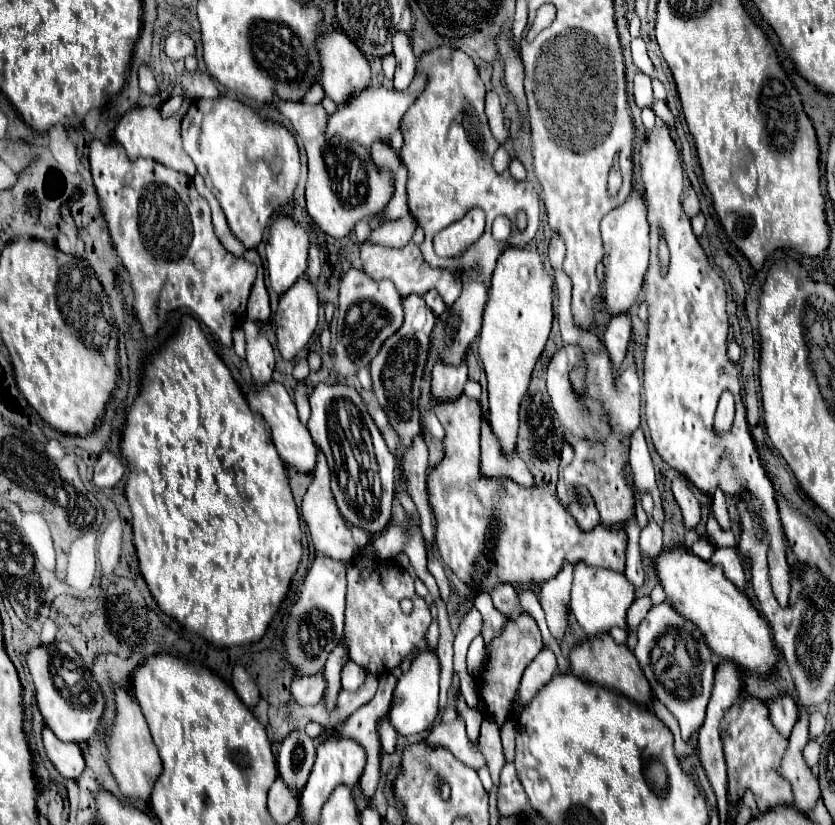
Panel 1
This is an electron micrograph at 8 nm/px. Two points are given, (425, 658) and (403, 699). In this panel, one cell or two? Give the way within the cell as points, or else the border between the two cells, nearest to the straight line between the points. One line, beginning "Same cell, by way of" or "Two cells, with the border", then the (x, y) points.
Same cell, by way of (417, 680)

